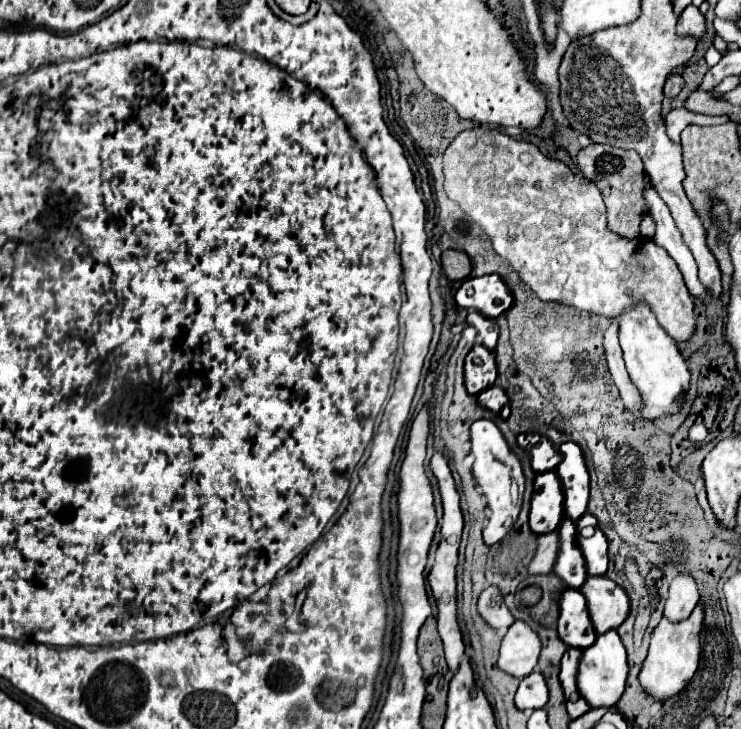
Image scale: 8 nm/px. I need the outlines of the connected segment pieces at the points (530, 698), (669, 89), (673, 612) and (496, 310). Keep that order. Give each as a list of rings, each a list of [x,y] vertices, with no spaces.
[[[539,671],[523,677],[519,689],[515,693],[515,707],[517,709],[541,709],[545,707],[549,695],[545,691],[545,679]]]
[[[675,73],[675,75],[671,75],[671,77],[667,79],[667,83],[665,83],[665,95],[667,95],[667,97],[677,97],[683,87],[685,87],[683,77],[681,77],[679,73]]]
[[[679,575],[671,581],[663,617],[671,619],[673,623],[683,621],[691,615],[697,601],[699,601],[699,591],[697,591],[693,577],[691,575]]]
[[[499,275],[469,277],[455,293],[455,303],[461,309],[471,307],[473,311],[479,311],[481,315],[495,319],[511,307],[513,295],[503,283],[503,279],[499,279]]]

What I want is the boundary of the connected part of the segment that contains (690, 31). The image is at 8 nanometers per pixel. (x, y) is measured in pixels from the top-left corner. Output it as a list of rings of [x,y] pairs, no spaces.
[[[687,7],[679,17],[679,35],[691,35],[697,41],[705,33],[705,19],[697,19],[697,7]]]

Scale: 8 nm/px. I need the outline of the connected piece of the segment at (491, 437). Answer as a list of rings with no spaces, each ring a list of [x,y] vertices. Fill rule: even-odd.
[[[479,419],[471,425],[471,455],[475,457],[473,477],[475,477],[477,485],[483,489],[483,495],[489,501],[489,509],[493,511],[487,527],[483,529],[483,541],[485,541],[485,545],[493,545],[493,543],[501,541],[509,531],[505,521],[511,517],[511,511],[513,511],[511,495],[509,495],[511,477],[521,475],[523,471],[521,471],[521,463],[519,463],[517,455],[511,453],[511,449],[507,445],[507,441],[503,439],[499,427],[489,419]]]

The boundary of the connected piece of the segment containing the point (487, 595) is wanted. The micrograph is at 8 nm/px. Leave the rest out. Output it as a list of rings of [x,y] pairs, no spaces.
[[[487,587],[479,599],[477,599],[477,611],[479,615],[489,623],[489,627],[493,629],[499,629],[499,631],[505,631],[513,625],[513,615],[509,613],[509,609],[505,607],[503,603],[503,597],[499,593],[497,587]]]

